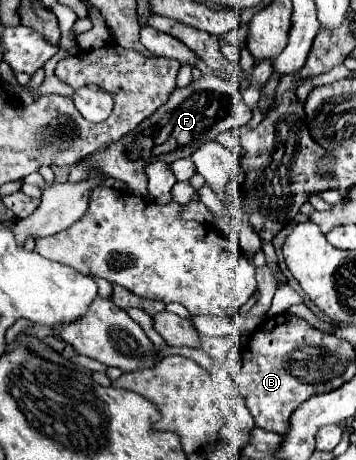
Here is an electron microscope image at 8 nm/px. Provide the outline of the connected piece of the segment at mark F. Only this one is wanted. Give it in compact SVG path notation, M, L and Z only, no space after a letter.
M203 76L191 82L187 88L177 88L171 98L157 108L151 118L143 120L131 134L125 134L121 140L111 146L97 150L69 168L69 182L77 184L91 178L91 172L107 174L111 178L123 180L129 186L129 192L135 196L147 196L147 176L145 166L159 160L177 160L191 158L195 148L203 142L213 140L225 130L245 126L253 118L249 106L243 102L241 88L237 82L223 80L219 76Z

